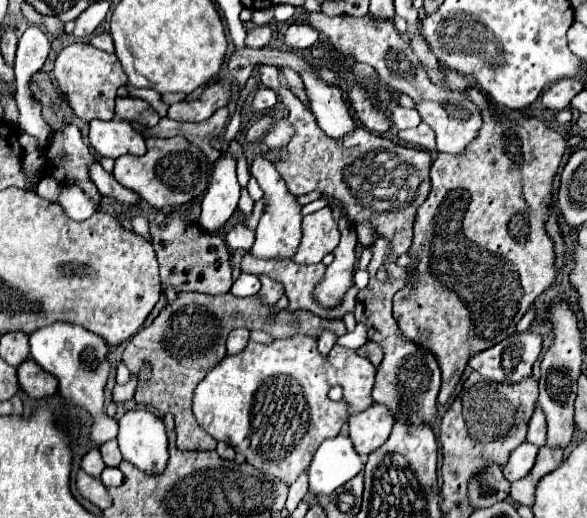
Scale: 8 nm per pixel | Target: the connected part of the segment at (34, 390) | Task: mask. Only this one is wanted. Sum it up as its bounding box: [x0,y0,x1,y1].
[18,358,58,400]

